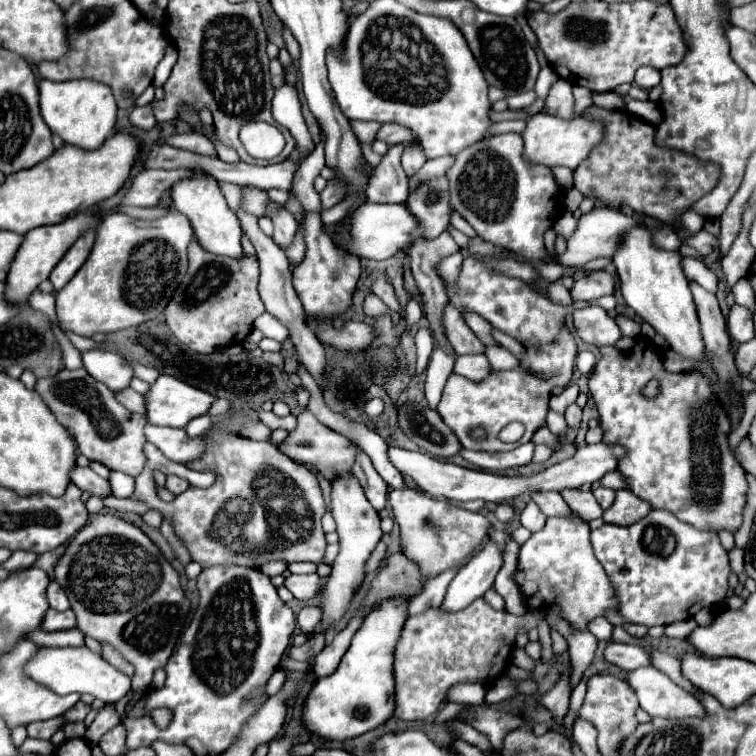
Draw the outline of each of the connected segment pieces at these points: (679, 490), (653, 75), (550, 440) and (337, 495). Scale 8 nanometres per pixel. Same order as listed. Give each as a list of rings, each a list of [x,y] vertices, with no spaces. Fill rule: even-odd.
[[[638,338],[636,346],[630,352],[624,352],[622,356],[604,356],[596,362],[588,380],[588,390],[600,412],[604,442],[622,444],[628,450],[628,454],[620,460],[618,470],[626,476],[628,488],[634,494],[648,500],[652,508],[672,510],[682,522],[688,522],[696,528],[726,528],[730,532],[740,528],[748,482],[742,466],[736,462],[732,450],[728,448],[726,436],[730,432],[730,420],[718,398],[712,394],[710,382],[706,378],[702,378],[698,372],[666,372],[662,368],[662,356],[654,342],[648,338]],[[650,378],[656,378],[660,382],[660,390],[654,398],[646,398],[642,394]]]
[[[650,66],[640,68],[640,70],[636,72],[636,76],[634,76],[634,84],[640,86],[640,88],[644,88],[644,90],[654,88],[658,82],[660,82],[660,72],[654,70],[654,68],[650,68]]]
[[[540,426],[540,428],[536,430],[536,434],[532,436],[532,442],[534,442],[534,444],[546,442],[546,444],[552,444],[552,446],[554,446],[554,438],[556,438],[556,436],[550,432],[548,426]]]
[[[352,472],[342,474],[332,482],[332,516],[338,526],[338,536],[340,536],[340,554],[332,562],[332,574],[322,590],[322,620],[332,624],[338,622],[346,608],[350,606],[350,600],[356,592],[356,588],[362,584],[366,572],[364,572],[364,562],[378,544],[382,530],[380,530],[380,516],[364,496],[364,490],[358,482],[358,478]]]

